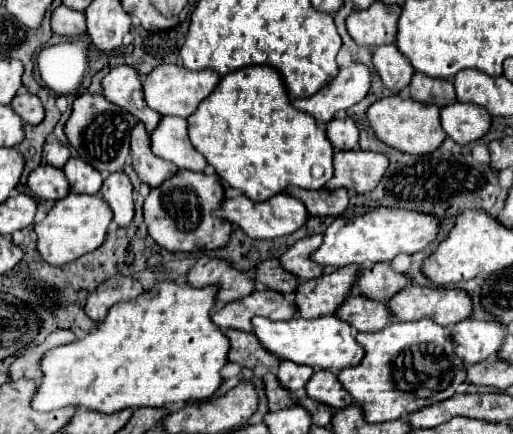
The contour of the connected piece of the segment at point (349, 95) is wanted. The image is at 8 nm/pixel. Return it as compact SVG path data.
M352 62L350 66L342 68L336 80L332 80L320 92L308 98L296 98L292 100L292 104L302 112L312 114L320 124L326 124L334 118L336 112L348 110L350 106L358 104L368 94L370 82L372 74L368 66Z

